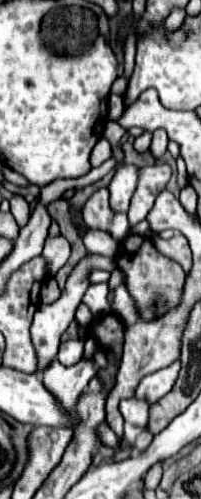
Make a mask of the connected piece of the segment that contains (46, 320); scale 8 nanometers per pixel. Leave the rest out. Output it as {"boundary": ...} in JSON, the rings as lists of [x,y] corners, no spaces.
{"boundary":[[[85,254],[79,264],[71,270],[69,278],[67,278],[67,284],[65,284],[65,290],[61,292],[61,298],[57,302],[53,302],[51,306],[39,306],[39,310],[35,312],[33,316],[33,324],[31,324],[31,342],[35,346],[35,354],[39,356],[39,370],[35,372],[43,372],[51,362],[53,358],[57,356],[57,348],[59,348],[59,338],[61,334],[67,330],[67,326],[73,322],[75,318],[75,310],[77,306],[81,304],[81,298],[85,296],[87,288],[89,288],[89,274],[91,270],[95,268],[101,268],[101,270],[113,270],[115,268],[115,262],[107,262],[107,258],[99,256],[99,254]]]}

